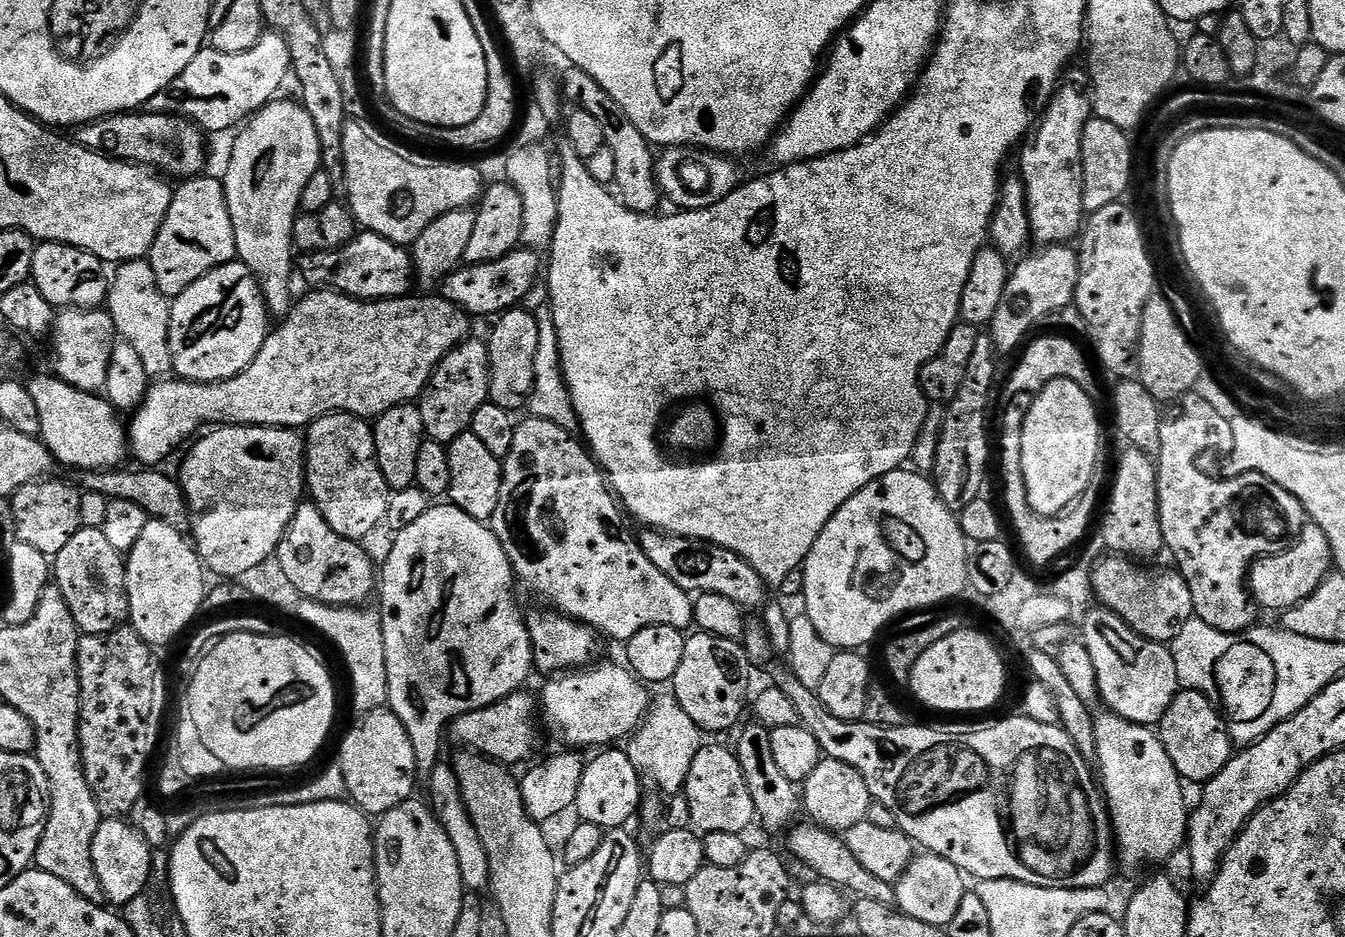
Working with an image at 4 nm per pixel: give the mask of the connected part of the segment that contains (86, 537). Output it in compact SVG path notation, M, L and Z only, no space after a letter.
M81 528L54 557L54 584L60 589L76 627L85 636L113 632L129 619L125 557L106 539L103 528Z

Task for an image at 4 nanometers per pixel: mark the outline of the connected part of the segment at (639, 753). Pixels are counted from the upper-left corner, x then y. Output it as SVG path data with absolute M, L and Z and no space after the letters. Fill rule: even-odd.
M675 695L660 696L651 701L648 715L643 724L632 733L626 744L630 762L639 770L641 777L653 776L659 791L665 797L679 796L684 791L684 783L690 774L694 754L702 747L702 729L696 725L694 718L682 710Z

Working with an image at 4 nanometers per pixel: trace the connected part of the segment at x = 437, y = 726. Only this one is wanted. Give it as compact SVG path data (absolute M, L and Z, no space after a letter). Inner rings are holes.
M436 502L428 507L422 518L417 518L406 530L395 533L392 549L384 560L384 568L378 572L378 600L380 596L380 629L384 639L386 650L386 682L388 683L387 707L392 709L393 714L406 726L406 734L410 734L410 746L414 746L414 758L416 759L416 771L420 774L427 774L434 770L434 766L441 759L440 756L440 735L445 735L446 726L451 725L462 714L482 710L502 698L506 698L512 692L519 692L525 687L528 675L533 675L534 665L532 662L532 643L526 623L525 613L520 613L516 605L516 596L512 593L514 585L514 573L512 563L498 538L493 534L491 527L483 520L470 518L458 506L451 502Z

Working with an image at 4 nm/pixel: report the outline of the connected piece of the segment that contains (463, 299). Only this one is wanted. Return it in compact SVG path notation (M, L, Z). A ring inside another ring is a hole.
M519 248L492 263L465 265L445 281L445 297L473 317L501 315L519 305L529 290L537 285L538 274L542 272L542 264L540 268L537 256L533 249Z

